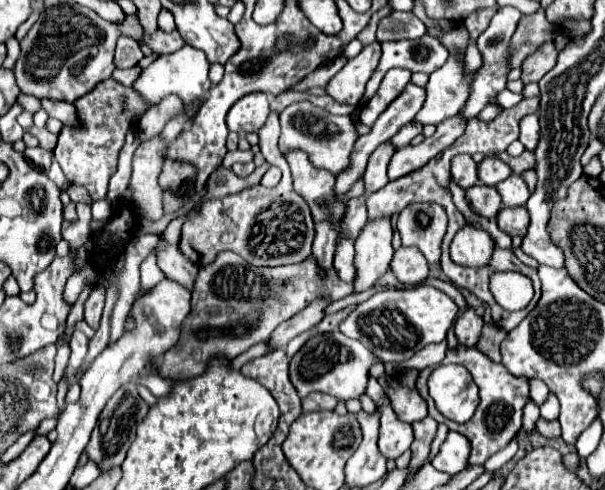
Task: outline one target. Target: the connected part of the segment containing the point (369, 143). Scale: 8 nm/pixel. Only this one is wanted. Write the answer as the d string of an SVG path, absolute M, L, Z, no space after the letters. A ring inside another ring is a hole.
M408 83L408 85L404 87L404 91L402 91L402 93L388 105L388 109L378 117L378 121L372 125L370 133L368 133L368 135L362 135L362 137L358 139L358 143L354 145L354 155L350 155L350 171L346 171L346 175L338 175L338 179L336 179L334 191L338 191L338 199L346 201L346 191L348 191L348 189L354 185L354 181L364 173L366 159L370 157L370 153L374 151L374 147L382 145L384 141L388 141L390 137L394 137L394 135L400 131L400 127L404 127L406 123L410 123L410 121L416 117L416 113L420 111L424 99L426 99L426 91L424 91L422 87L418 87L418 85Z

